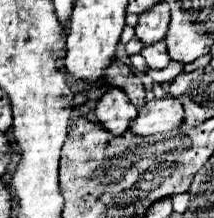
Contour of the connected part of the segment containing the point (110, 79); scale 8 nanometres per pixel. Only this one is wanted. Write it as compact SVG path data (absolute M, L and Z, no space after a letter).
M118 59L106 69L104 75L106 83L110 83L112 87L118 87L122 91L126 91L126 95L130 97L130 101L136 105L136 109L142 109L146 103L146 91L142 87L142 81L136 73L132 73L132 67L120 63Z

